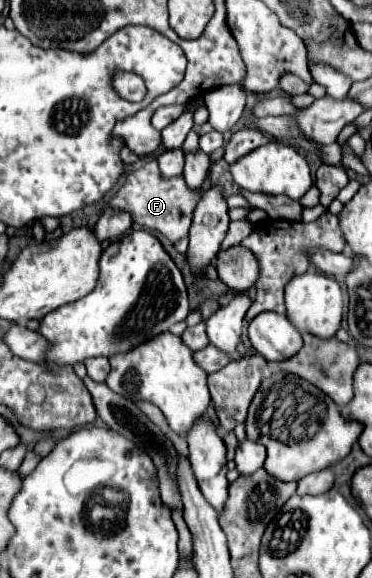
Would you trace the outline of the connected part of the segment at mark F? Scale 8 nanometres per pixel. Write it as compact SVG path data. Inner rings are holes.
M152 159L144 167L140 167L136 171L130 171L126 175L124 185L106 203L106 209L126 211L126 213L132 215L134 225L138 225L142 229L148 229L148 231L162 233L166 239L176 243L176 241L188 237L188 229L192 225L192 213L196 209L198 199L200 199L198 193L192 193L186 187L184 177L174 177L170 181L162 181L160 171L158 171L158 163L156 163L156 159Z

